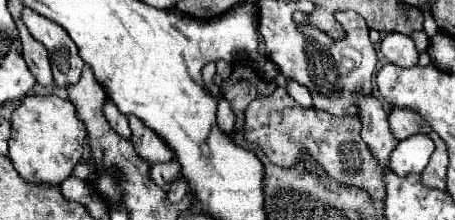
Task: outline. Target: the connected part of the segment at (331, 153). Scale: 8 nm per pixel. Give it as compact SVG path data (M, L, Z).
M276 88L270 96L254 100L246 108L244 138L258 144L264 154L278 166L292 168L298 158L306 152L314 158L326 174L338 184L350 184L366 190L372 198L386 198L386 184L382 182L382 166L374 162L370 148L360 136L362 124L356 116L332 116L316 108L298 106L284 88Z

